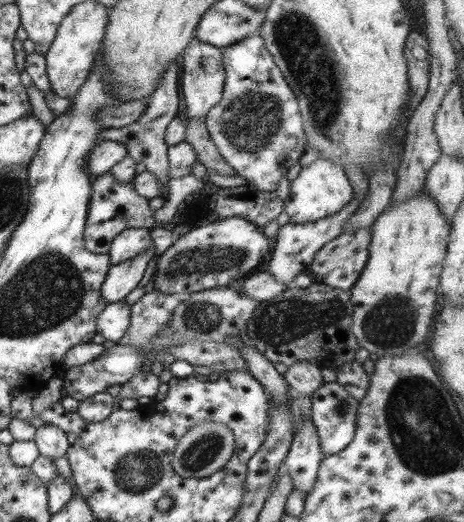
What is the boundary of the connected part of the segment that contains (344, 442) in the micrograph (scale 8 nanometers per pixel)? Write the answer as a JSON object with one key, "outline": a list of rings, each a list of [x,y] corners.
{"outline":[[[333,381],[312,391],[310,406],[309,416],[324,458],[344,450],[353,439],[358,402]]]}

